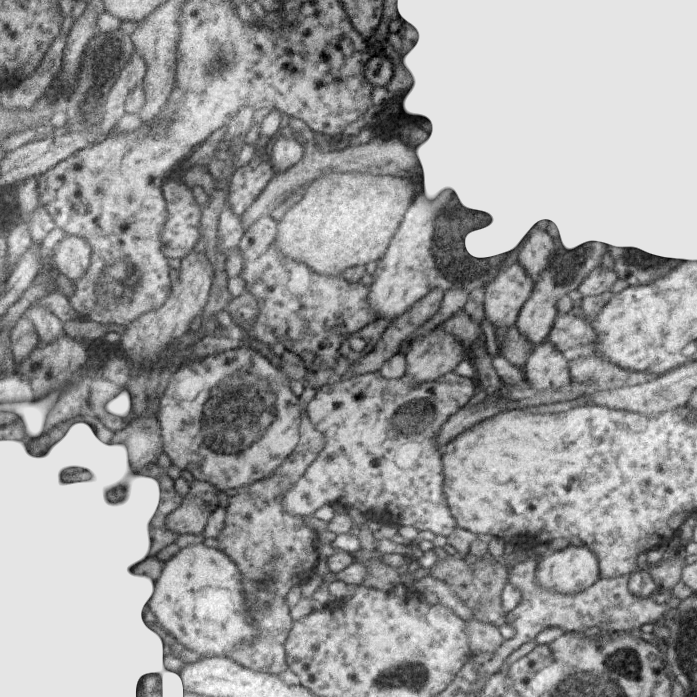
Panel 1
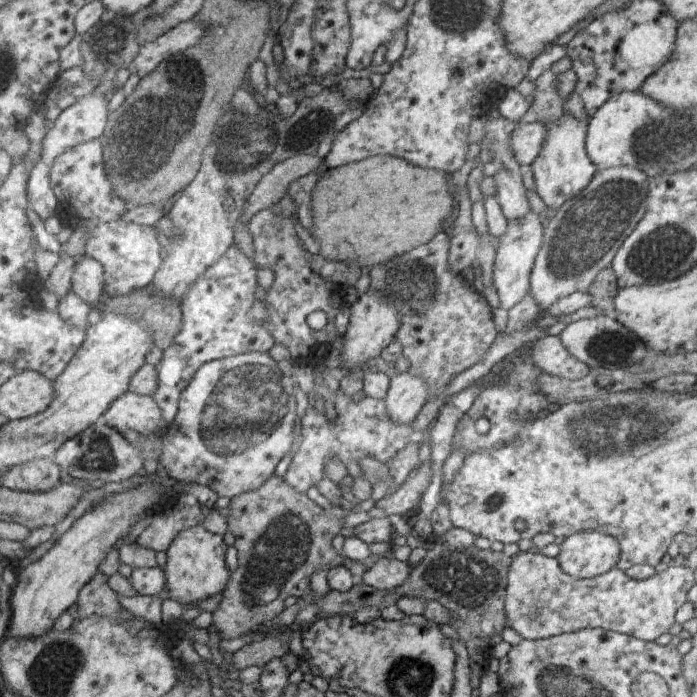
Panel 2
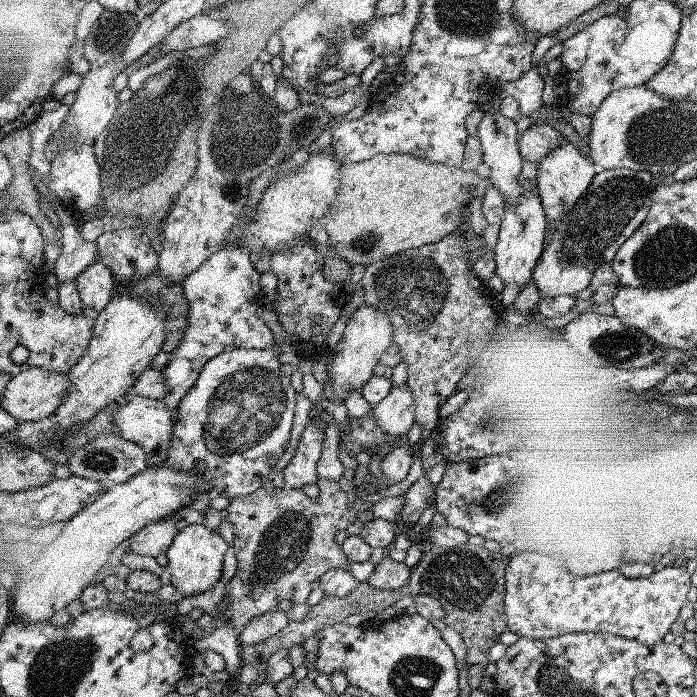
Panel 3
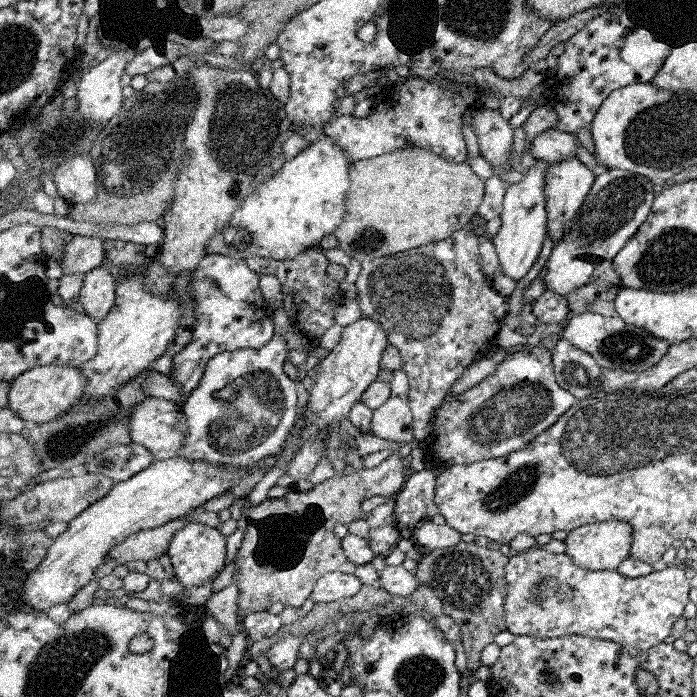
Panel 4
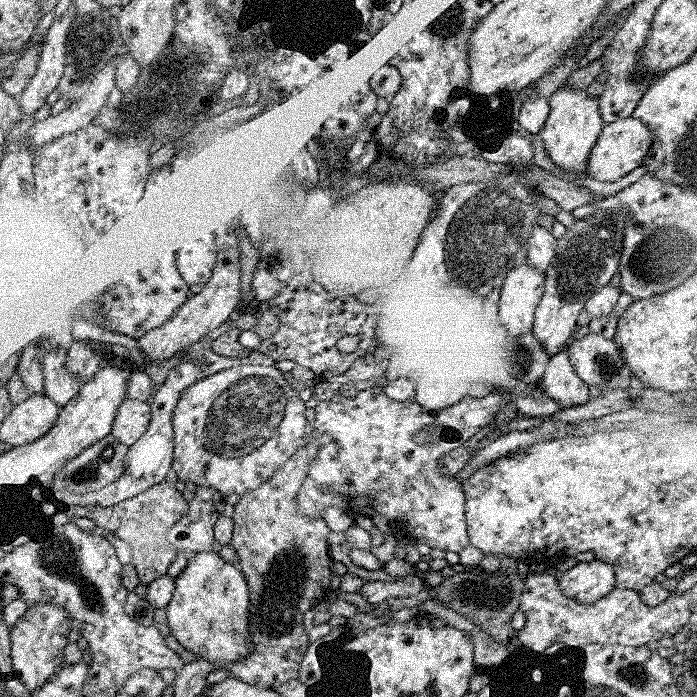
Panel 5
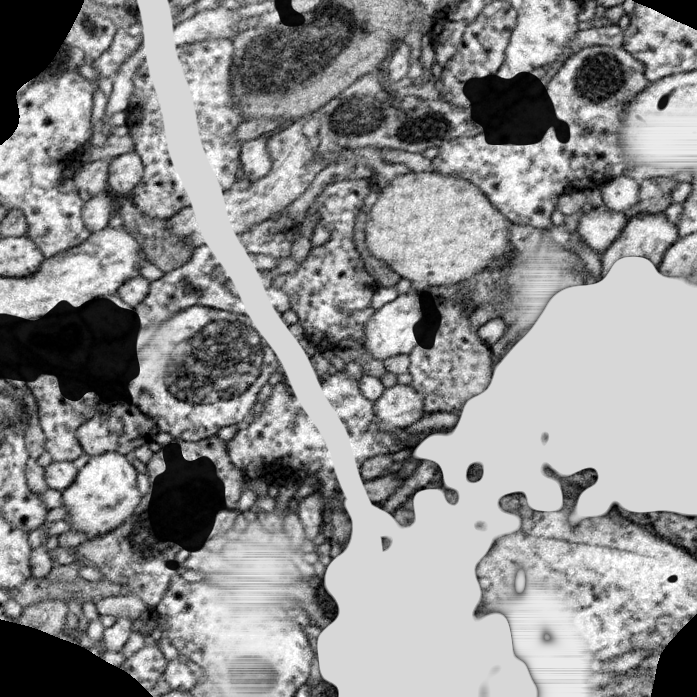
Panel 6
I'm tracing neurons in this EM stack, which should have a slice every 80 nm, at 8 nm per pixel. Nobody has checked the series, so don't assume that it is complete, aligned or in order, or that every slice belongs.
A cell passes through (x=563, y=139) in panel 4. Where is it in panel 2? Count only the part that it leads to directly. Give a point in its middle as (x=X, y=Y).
(x=528, y=139)

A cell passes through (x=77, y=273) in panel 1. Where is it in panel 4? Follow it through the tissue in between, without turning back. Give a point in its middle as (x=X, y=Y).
(x=99, y=292)

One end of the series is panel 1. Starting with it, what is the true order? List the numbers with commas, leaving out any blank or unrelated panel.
1, 5, 6, 2, 3, 4

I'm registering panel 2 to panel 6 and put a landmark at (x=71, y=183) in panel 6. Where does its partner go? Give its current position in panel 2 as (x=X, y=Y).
(x=38, y=305)

